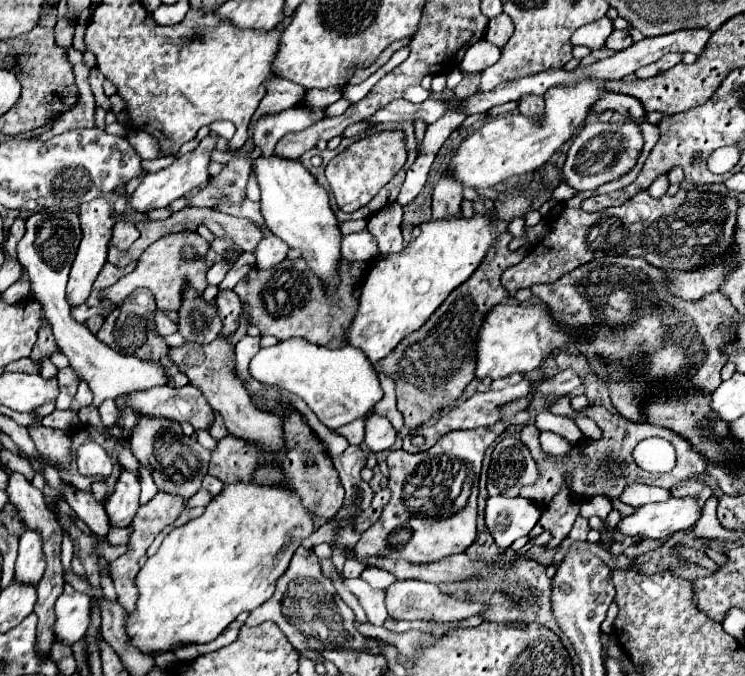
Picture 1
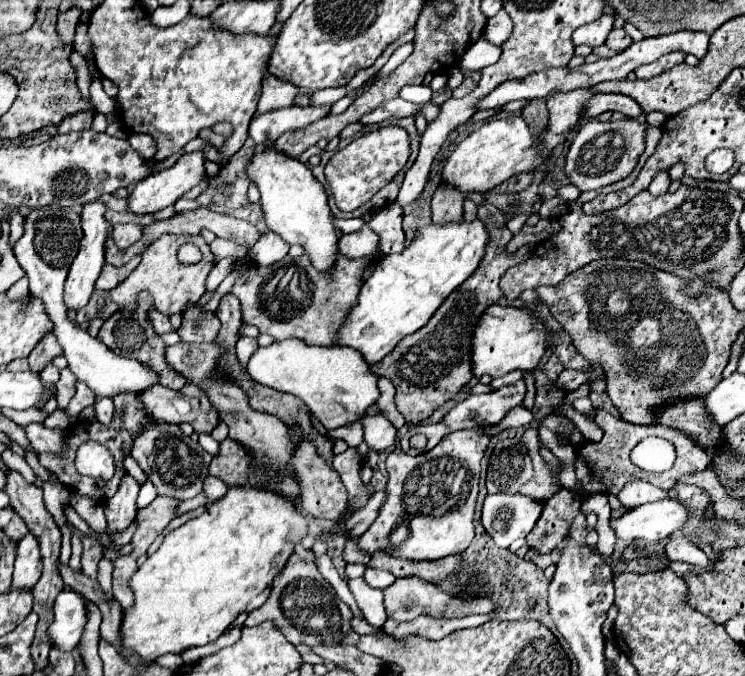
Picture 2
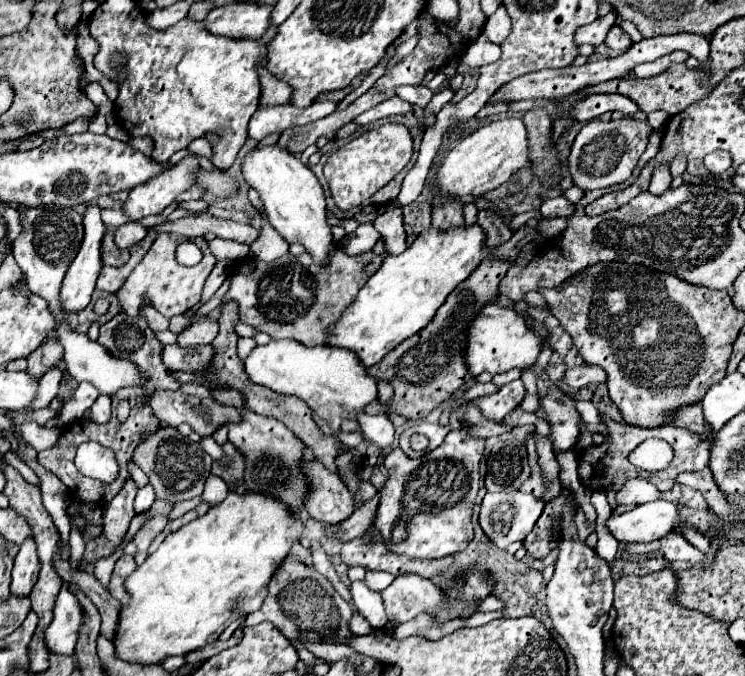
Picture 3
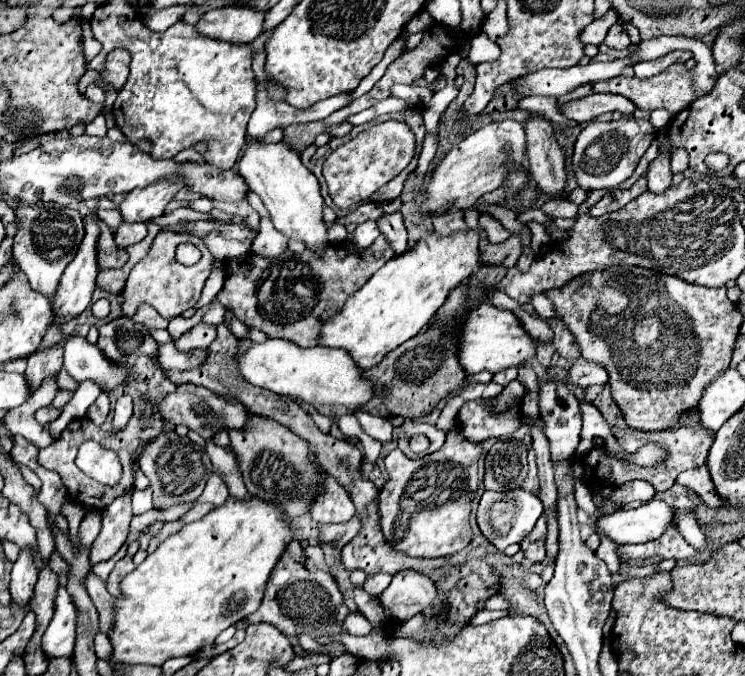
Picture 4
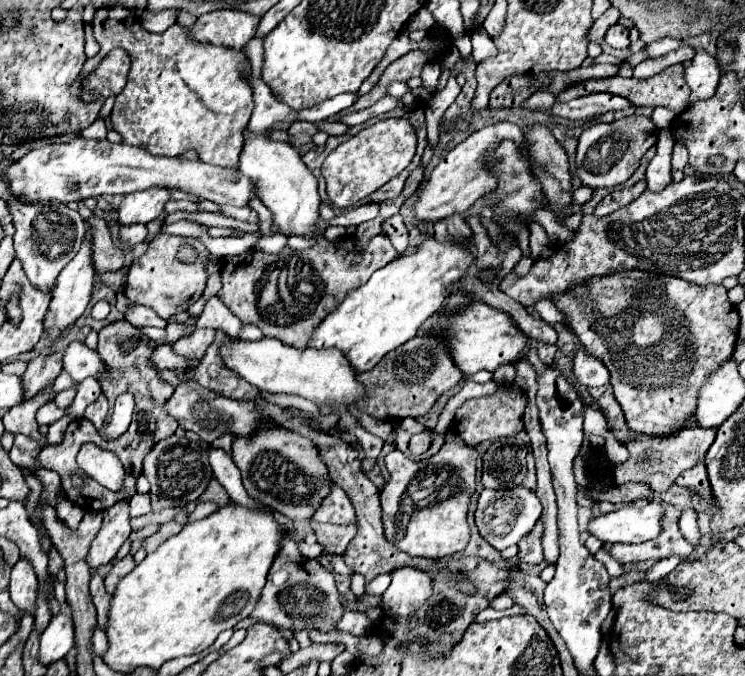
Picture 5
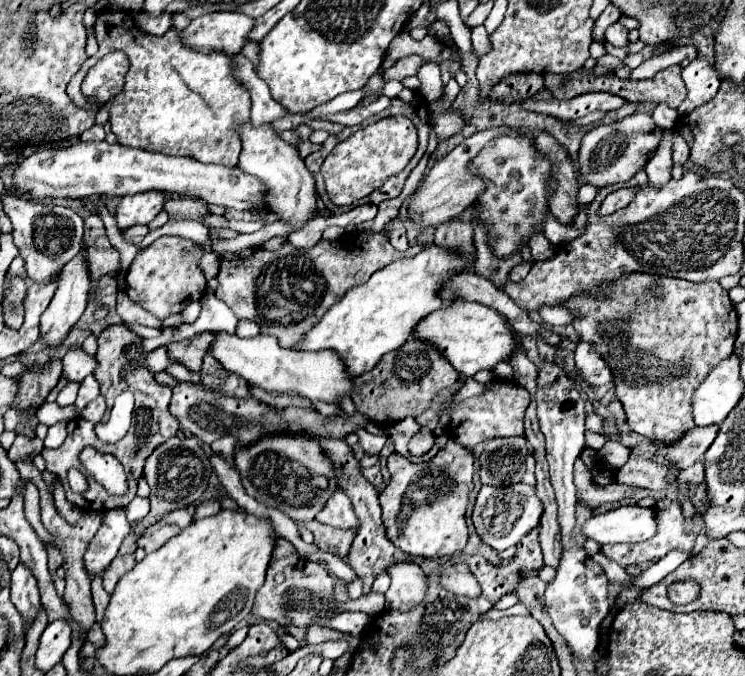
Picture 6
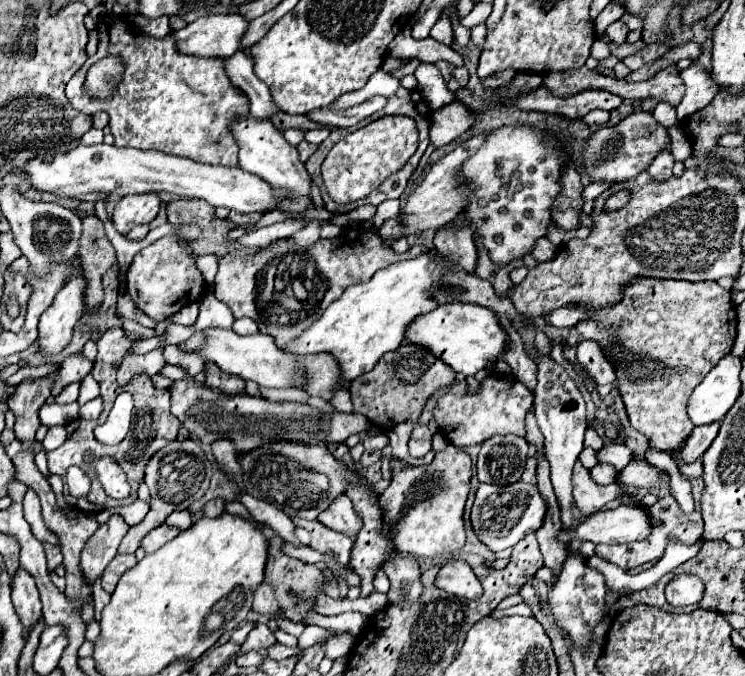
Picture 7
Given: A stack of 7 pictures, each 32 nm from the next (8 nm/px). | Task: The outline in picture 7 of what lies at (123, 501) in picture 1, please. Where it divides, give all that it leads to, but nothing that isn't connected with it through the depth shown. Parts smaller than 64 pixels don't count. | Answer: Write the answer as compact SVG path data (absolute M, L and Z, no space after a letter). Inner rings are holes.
M112 514L108 518L106 524L102 524L96 534L88 540L88 544L84 546L82 558L80 558L80 568L86 576L86 580L90 580L90 584L102 576L104 568L112 562L112 558L118 552L120 540L126 536L126 532L130 530L130 526L120 520L120 516Z

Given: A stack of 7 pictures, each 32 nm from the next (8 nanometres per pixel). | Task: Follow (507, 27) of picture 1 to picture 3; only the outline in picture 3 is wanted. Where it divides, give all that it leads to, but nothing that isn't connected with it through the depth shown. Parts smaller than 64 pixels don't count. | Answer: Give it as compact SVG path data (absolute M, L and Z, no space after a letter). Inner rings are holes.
M500 6L492 16L488 16L486 26L484 26L484 34L486 34L486 38L488 38L490 42L502 44L502 42L508 38L510 28L512 28L510 16L506 14L506 8Z

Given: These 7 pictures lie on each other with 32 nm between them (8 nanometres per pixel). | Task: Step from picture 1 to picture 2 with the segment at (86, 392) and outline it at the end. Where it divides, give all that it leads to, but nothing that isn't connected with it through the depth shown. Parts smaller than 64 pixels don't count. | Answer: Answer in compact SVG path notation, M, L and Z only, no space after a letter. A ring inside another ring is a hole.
M78 382L78 390L76 390L74 398L70 400L66 412L72 414L72 416L78 416L84 408L90 406L90 404L94 404L94 401L95 394L89 386L85 382Z

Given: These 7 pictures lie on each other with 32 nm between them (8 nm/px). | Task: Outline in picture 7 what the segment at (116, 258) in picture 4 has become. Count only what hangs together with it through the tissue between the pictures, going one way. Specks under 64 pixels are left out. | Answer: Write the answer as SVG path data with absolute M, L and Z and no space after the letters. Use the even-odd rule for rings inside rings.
M82 216L82 238L80 238L80 254L82 254L82 268L88 280L86 288L86 306L100 306L102 292L100 292L100 278L116 264L116 252L111 245L104 225L98 216Z

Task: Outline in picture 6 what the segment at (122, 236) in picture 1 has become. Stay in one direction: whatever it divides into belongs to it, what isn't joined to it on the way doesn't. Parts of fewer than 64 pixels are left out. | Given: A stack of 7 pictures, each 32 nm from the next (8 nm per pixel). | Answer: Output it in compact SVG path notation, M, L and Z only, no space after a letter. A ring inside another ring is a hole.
M132 226L132 228L128 228L128 232L122 232L124 240L128 240L132 244L142 242L146 234L148 234L148 226Z

